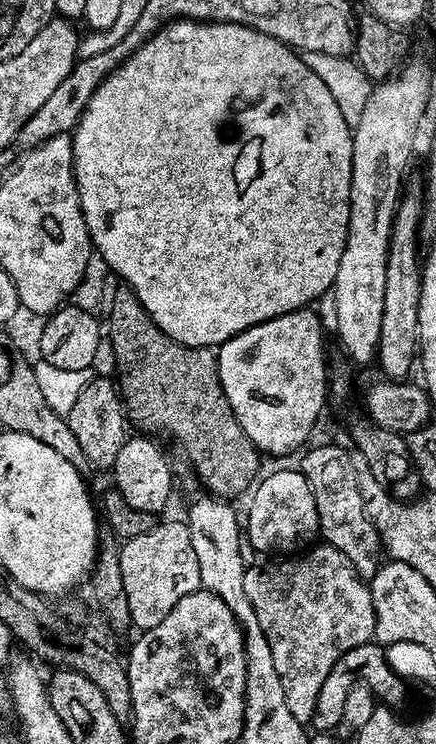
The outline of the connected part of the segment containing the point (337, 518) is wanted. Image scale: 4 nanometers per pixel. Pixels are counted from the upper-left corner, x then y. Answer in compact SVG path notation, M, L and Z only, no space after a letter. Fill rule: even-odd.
M320 444L305 454L298 468L311 484L319 516L319 533L323 541L341 552L359 577L368 582L381 565L382 543L366 512L351 456L352 452L348 448L346 450L336 444Z

